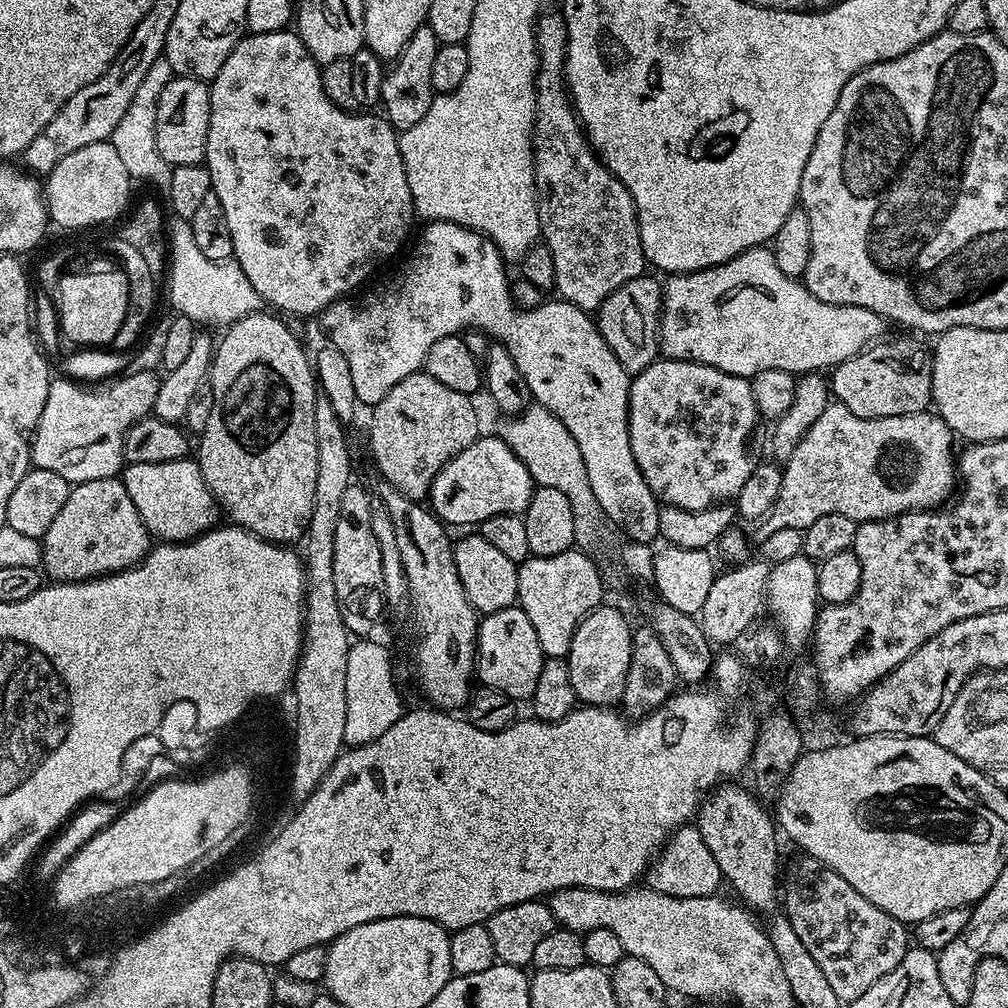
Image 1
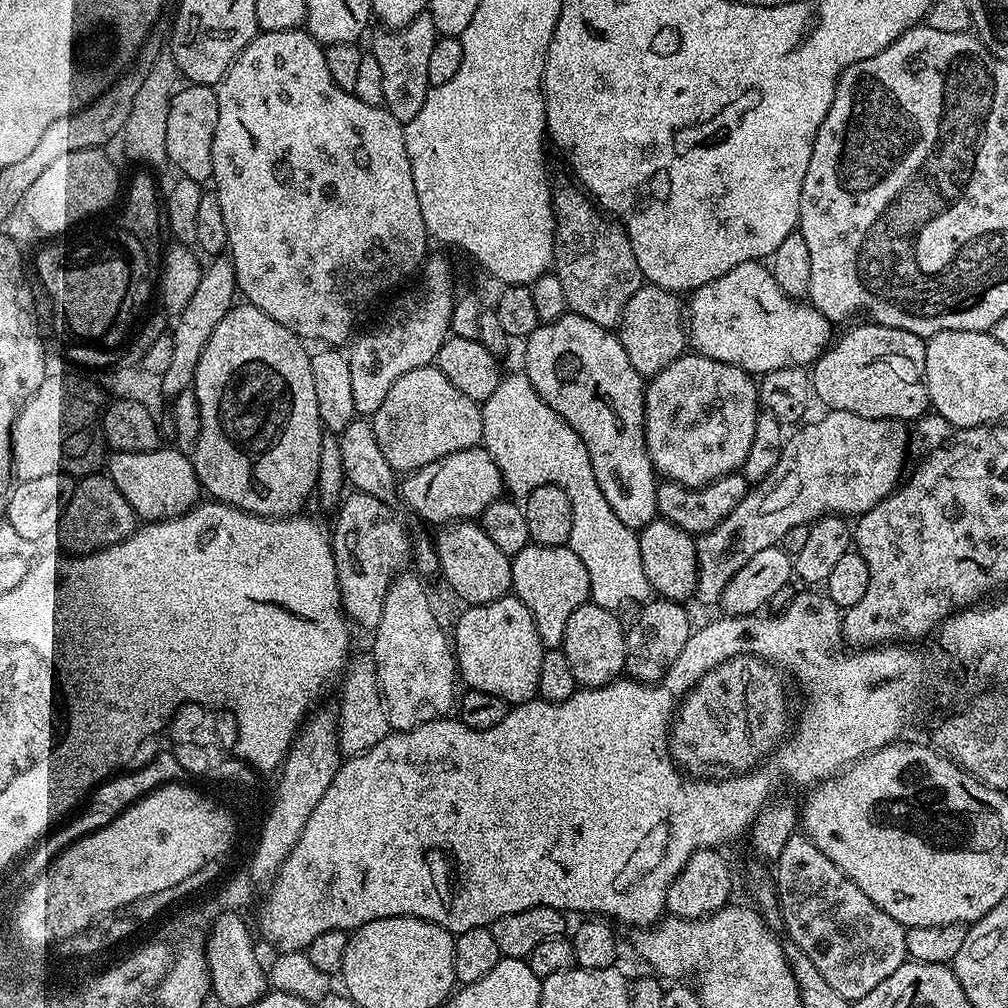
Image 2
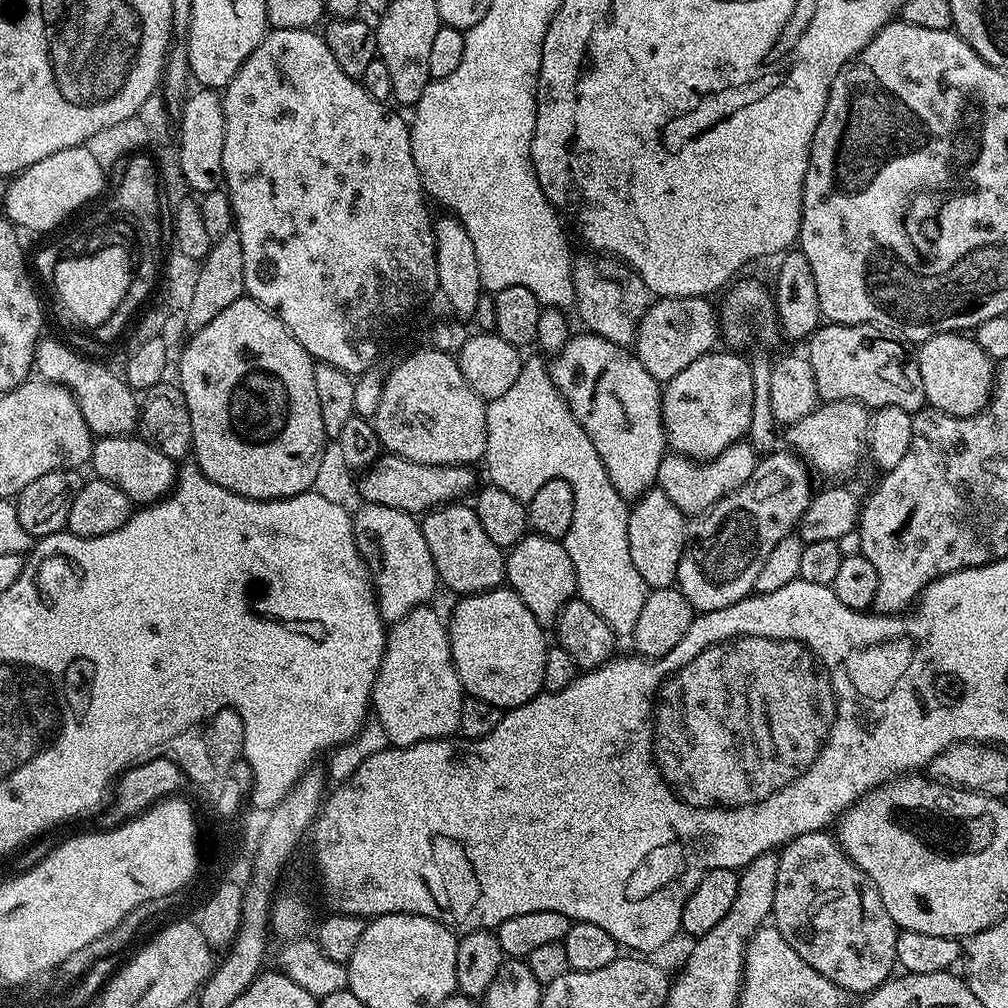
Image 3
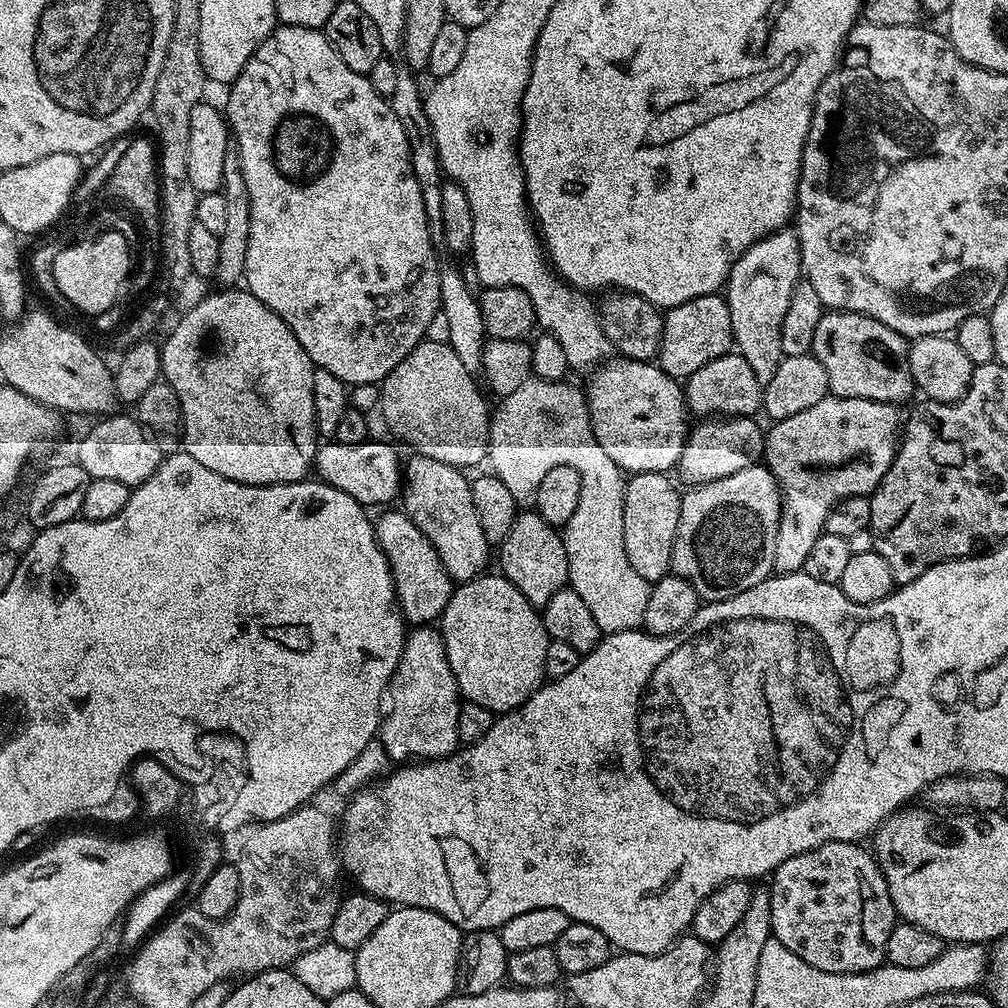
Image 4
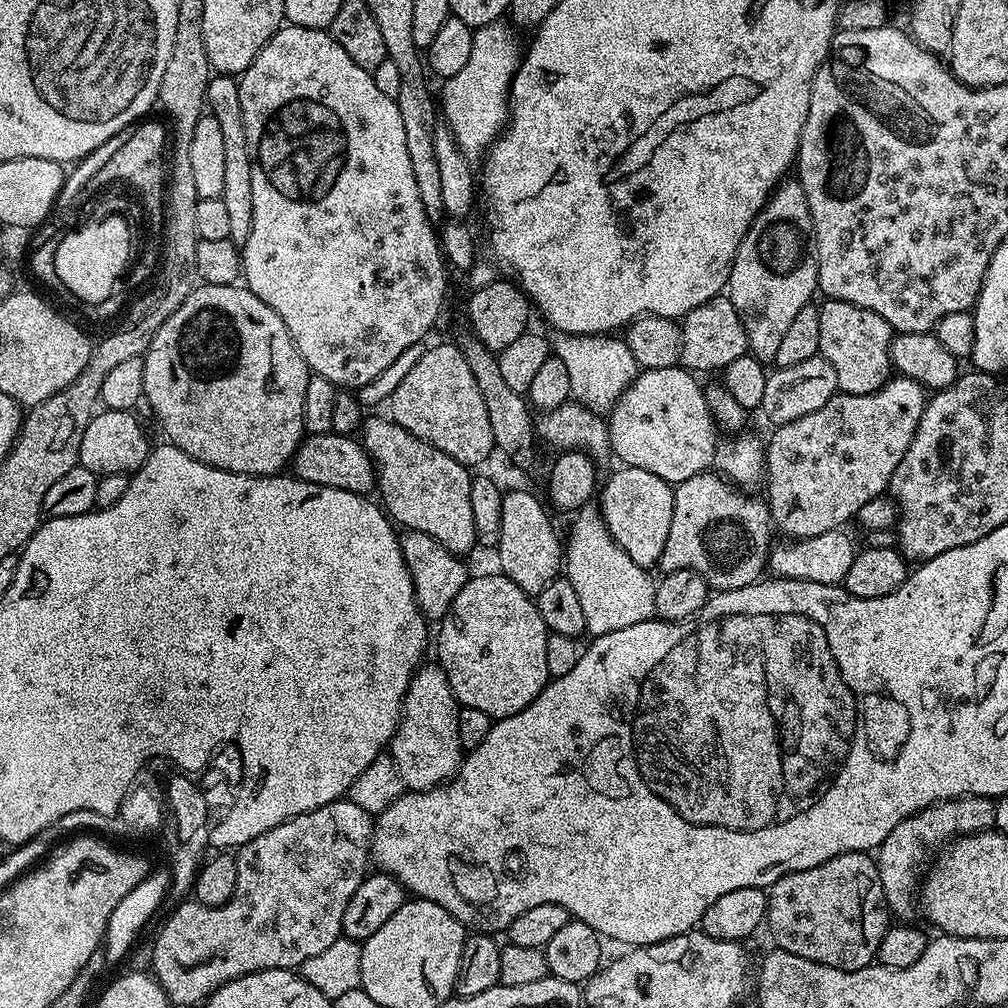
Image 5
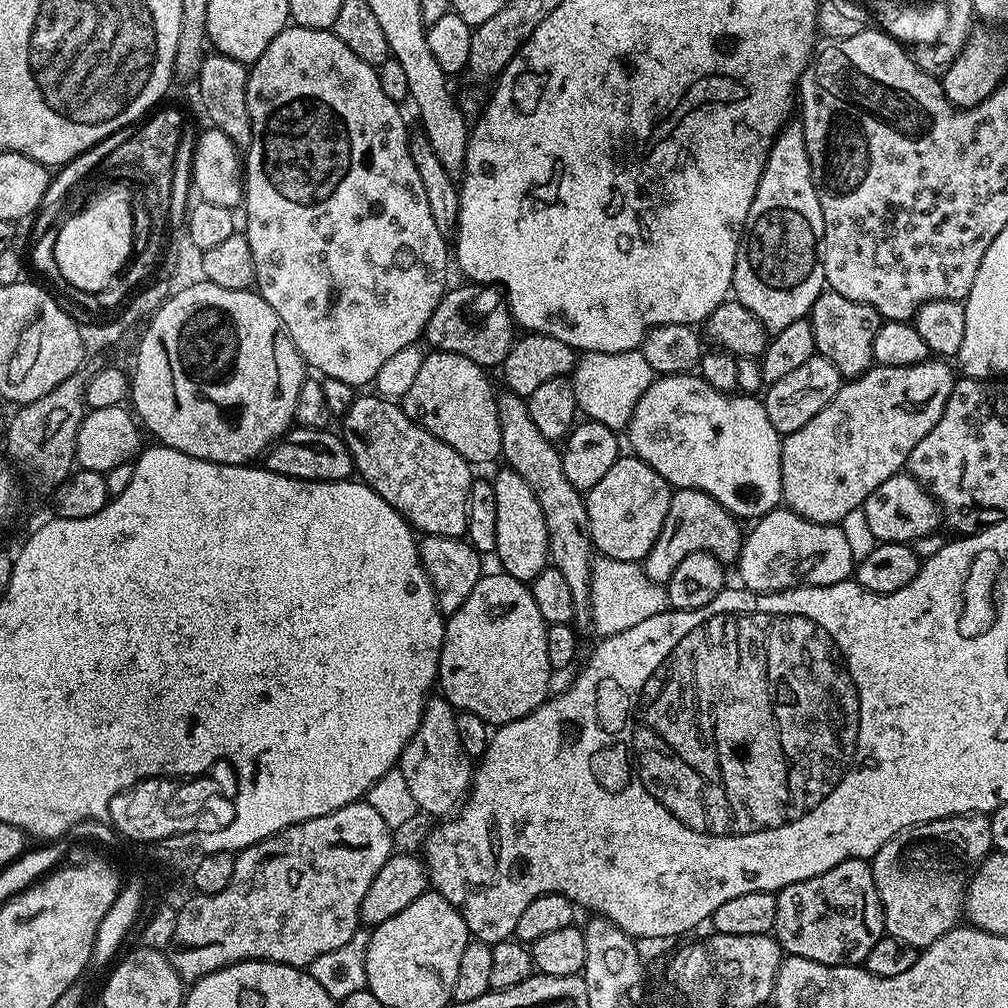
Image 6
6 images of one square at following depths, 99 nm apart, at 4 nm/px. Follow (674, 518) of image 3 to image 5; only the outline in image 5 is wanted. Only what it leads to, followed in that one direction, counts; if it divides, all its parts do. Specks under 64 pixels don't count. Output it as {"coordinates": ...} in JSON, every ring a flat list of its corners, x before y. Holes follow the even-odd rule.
{"coordinates":[[627,466,617,469,605,484,603,481,598,496,598,507,607,535,610,540,612,536,611,543,617,549,620,547,638,567,655,569,666,547,666,537,670,535,670,518,674,518,673,485,658,478,658,474,650,474,650,470]]}

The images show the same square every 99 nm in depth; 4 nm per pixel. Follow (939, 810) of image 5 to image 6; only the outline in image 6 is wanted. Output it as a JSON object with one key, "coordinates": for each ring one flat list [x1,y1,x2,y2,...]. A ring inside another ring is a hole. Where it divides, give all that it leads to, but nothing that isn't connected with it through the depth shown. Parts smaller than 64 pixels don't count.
{"coordinates":[[971,812,916,824,876,851,870,863,884,911,884,931,906,946,923,950,961,923,964,894,977,864,991,856,992,817]]}

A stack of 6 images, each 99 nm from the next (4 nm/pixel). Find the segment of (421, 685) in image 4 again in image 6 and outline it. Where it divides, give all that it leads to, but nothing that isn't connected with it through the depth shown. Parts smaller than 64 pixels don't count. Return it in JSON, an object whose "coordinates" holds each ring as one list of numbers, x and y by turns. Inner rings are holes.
{"coordinates":[[429,699,424,705,418,730,414,730,414,738,410,738,410,742,402,750,398,765,402,776,406,778,407,789,414,796,417,809,421,813,429,812,432,816,440,816,436,818,455,813,469,795,472,786,474,760,466,754,466,750,462,750,456,713,457,709,447,700]]}

